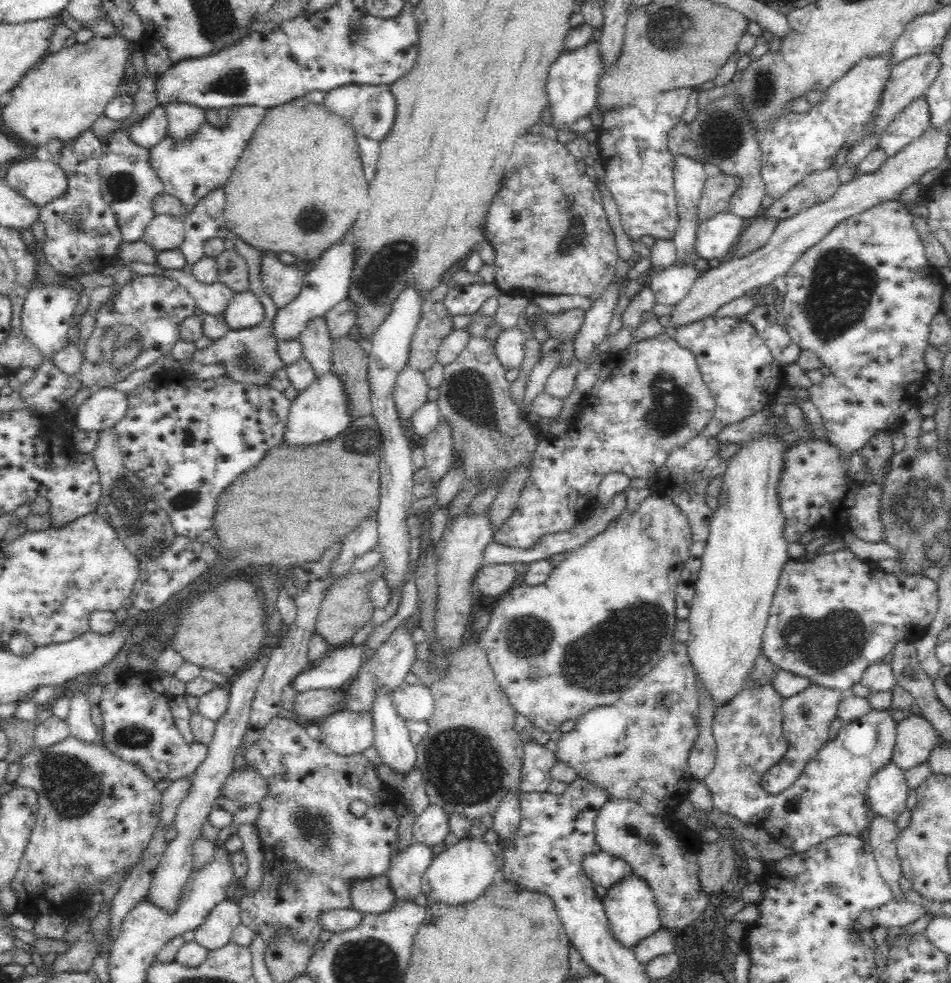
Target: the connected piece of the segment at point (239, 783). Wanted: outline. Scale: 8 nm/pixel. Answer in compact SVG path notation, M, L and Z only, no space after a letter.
M254 768L231 772L220 790L222 796L240 800L242 808L252 802L261 802L268 794L266 779Z

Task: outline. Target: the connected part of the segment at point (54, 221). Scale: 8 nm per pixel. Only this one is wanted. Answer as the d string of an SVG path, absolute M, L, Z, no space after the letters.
M89 129L77 140L64 145L58 163L66 171L68 188L60 198L39 210L39 220L46 227L43 251L47 263L54 271L68 277L101 272L110 265L123 241L115 213L101 194L99 161L102 143Z

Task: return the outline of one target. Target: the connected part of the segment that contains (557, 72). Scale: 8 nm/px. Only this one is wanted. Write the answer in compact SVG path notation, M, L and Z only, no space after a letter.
M592 37L580 48L562 51L550 65L547 82L549 105L554 116L554 124L574 124L582 117L588 117L593 110L598 80L604 75L604 59L600 40Z

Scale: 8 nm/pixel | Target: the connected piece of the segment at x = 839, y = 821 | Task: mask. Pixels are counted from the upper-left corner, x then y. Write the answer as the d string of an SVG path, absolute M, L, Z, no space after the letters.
M752 683L744 688L730 703L718 707L713 714L711 726L716 743L716 756L713 769L703 778L712 792L714 806L724 814L738 818L744 824L752 824L765 830L770 838L781 847L790 848L794 853L828 840L830 836L858 836L869 825L871 813L867 806L868 784L878 770L891 762L896 736L896 721L888 710L872 710L859 719L842 723L834 739L828 739L817 753L808 760L800 776L788 788L779 793L768 793L759 788L759 778L773 764L784 756L787 750L787 738L783 734L783 698L768 683Z

